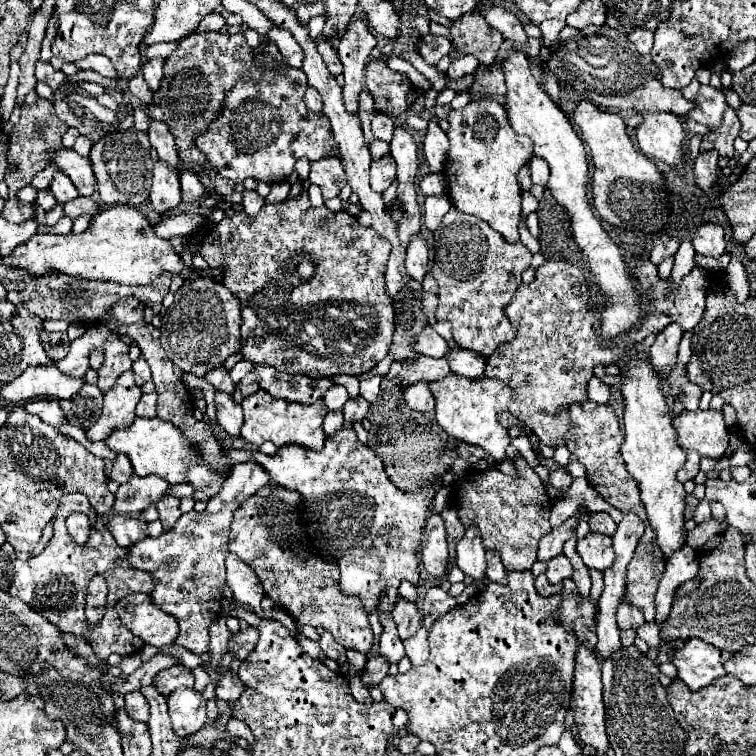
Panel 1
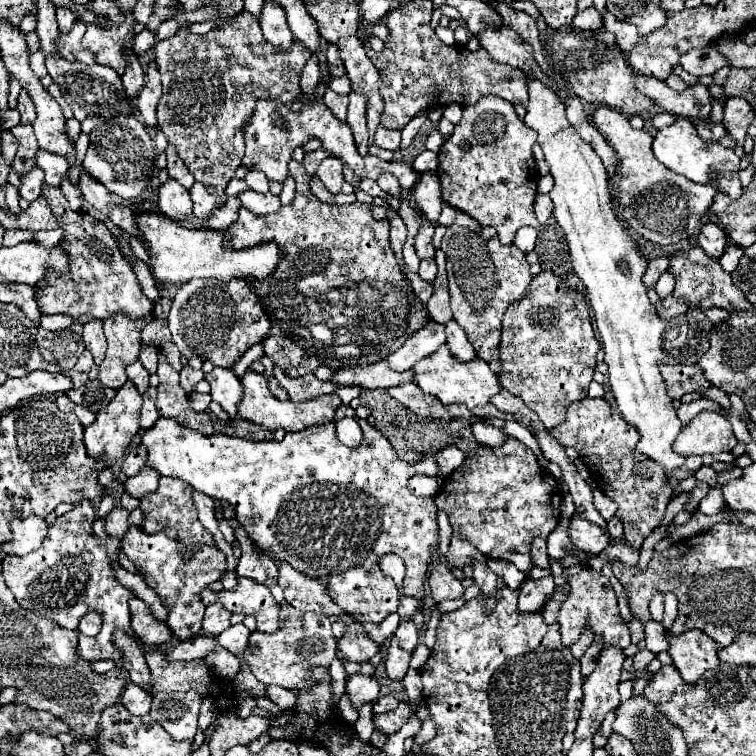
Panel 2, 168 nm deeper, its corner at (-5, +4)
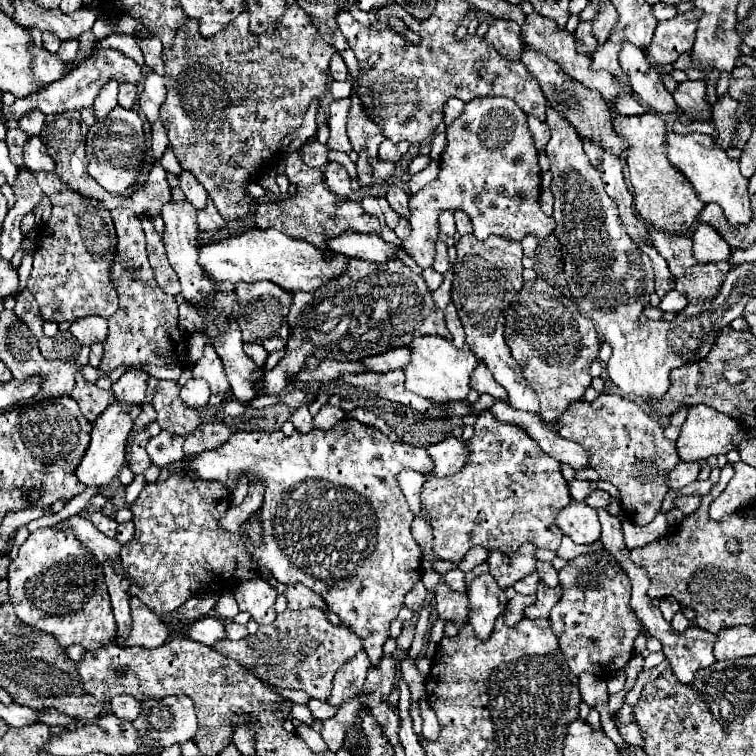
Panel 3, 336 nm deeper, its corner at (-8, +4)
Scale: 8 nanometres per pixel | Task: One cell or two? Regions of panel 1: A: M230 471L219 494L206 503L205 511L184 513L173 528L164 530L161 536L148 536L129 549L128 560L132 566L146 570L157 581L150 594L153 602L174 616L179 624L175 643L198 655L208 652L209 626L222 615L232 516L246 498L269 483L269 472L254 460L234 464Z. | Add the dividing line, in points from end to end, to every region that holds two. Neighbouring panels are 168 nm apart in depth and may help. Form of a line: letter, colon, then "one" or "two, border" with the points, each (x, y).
A: one

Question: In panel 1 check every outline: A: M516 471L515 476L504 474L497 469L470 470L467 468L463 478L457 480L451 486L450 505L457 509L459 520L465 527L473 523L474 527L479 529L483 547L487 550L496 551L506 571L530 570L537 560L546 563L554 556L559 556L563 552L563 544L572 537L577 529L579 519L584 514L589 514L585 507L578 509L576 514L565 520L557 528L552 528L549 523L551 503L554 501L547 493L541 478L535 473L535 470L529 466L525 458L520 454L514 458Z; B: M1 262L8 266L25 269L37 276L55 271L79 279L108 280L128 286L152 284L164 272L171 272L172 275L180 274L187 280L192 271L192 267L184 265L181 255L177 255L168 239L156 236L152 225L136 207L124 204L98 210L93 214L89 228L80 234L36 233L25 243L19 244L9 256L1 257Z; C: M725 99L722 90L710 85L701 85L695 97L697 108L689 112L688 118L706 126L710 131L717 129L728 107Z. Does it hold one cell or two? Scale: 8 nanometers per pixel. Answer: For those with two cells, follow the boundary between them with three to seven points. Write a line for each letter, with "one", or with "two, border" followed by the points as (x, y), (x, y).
A: two, border (552, 528), (537, 544), (536, 557), (538, 559)
B: one
C: one

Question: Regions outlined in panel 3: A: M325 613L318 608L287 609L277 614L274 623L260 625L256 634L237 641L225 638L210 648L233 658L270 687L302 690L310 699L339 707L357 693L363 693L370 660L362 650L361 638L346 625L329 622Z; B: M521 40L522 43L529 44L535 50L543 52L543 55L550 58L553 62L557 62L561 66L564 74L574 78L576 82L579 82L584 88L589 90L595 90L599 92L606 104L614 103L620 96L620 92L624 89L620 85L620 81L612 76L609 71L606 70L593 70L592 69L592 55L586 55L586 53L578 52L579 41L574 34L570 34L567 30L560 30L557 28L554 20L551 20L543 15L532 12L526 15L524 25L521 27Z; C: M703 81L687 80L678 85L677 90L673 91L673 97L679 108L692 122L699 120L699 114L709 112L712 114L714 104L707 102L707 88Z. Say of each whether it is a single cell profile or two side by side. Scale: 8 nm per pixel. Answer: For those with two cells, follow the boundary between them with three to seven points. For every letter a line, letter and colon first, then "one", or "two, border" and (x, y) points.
A: two, border (361, 650), (353, 655), (334, 674), (332, 688), (326, 700)
B: one
C: one

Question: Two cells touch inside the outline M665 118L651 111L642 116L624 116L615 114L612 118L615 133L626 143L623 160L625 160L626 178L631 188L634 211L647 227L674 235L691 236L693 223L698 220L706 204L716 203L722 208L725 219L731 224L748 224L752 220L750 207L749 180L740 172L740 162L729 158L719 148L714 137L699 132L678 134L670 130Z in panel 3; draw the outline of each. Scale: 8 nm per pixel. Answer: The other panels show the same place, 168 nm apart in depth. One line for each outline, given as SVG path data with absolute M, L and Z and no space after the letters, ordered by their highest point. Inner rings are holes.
M647 111L642 116L624 116L615 114L612 118L615 133L621 137L626 143L626 149L623 160L625 160L626 178L631 188L634 211L642 221L645 221L647 227L657 231L663 231L674 235L691 236L693 233L693 223L698 220L699 214L702 212L706 204L701 203L697 193L694 192L693 185L685 176L681 175L673 165L667 161L665 149L665 135L670 129L670 124L663 122L665 118L651 111Z
M669 129L664 141L667 161L689 180L701 203L716 203L722 208L725 219L734 225L748 224L752 220L749 180L740 172L739 160L729 158L725 151L719 148L714 137L699 132L678 134Z

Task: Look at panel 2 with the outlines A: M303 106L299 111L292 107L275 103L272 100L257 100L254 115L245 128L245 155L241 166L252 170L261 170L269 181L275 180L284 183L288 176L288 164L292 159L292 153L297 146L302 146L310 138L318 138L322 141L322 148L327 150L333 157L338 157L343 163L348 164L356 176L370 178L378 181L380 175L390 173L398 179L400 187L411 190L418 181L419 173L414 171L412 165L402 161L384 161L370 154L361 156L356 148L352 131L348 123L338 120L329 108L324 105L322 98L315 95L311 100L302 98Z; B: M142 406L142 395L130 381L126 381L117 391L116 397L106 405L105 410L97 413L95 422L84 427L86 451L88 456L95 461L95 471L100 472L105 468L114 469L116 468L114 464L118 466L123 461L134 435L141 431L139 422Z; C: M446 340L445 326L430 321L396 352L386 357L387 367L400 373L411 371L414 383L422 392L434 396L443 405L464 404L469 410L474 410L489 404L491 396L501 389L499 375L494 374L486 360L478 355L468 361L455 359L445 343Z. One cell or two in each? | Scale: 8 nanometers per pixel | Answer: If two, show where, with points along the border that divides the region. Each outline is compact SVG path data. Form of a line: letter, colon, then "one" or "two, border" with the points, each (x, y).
A: one
B: one
C: two, border (444, 343), (418, 359), (411, 366), (411, 370)

